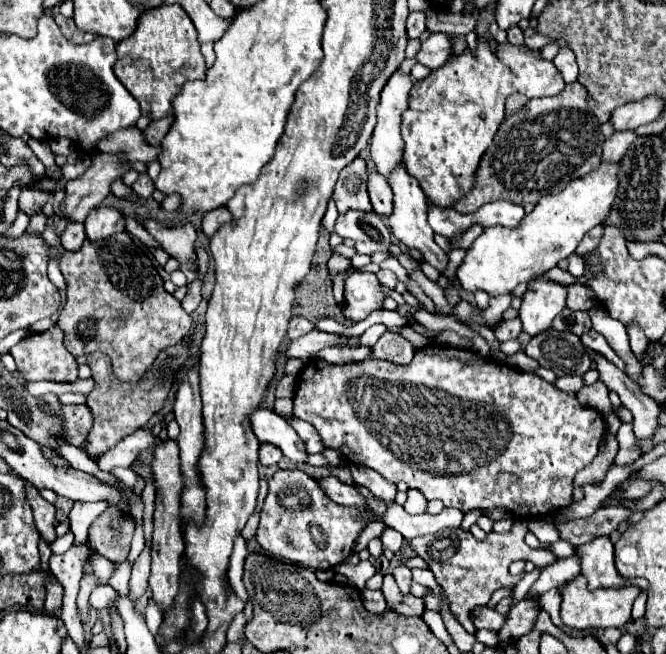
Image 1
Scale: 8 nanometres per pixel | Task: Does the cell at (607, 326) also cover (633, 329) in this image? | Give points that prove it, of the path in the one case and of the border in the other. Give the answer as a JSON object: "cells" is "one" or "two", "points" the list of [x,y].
{"cells":"two","points":[[625,325],[629,336],[630,348],[632,349],[632,352],[635,354],[635,357],[640,359]]}

